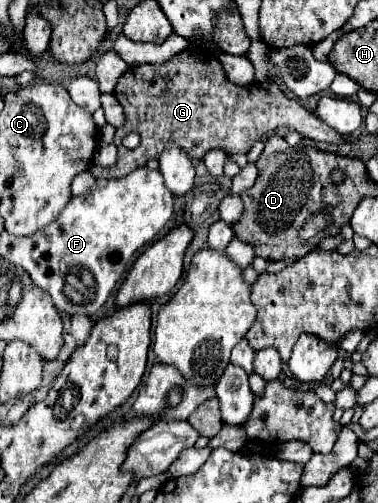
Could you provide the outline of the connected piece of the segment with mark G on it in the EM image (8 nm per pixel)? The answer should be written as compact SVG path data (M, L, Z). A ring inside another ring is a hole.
M195 45L159 65L145 63L129 67L115 87L115 97L125 113L125 123L115 131L115 145L119 149L117 163L107 169L101 169L101 165L89 167L89 173L97 179L123 177L133 169L143 167L151 157L159 157L165 143L171 139L175 139L175 143L179 143L193 159L205 157L211 149L221 149L227 155L249 153L255 141L265 139L267 133L279 127L293 129L313 141L335 145L349 141L349 137L331 131L327 123L303 109L297 101L287 99L275 83L269 89L261 89L255 83L247 87L231 83L217 59L217 53ZM131 131L141 135L141 143L133 151L121 145L121 139Z

